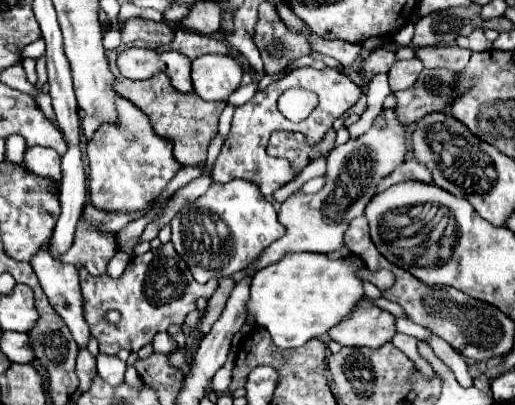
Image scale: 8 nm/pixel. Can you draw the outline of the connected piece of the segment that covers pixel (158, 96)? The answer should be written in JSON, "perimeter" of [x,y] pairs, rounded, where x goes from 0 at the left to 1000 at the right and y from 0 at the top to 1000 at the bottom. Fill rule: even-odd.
{"perimeter":[[[241,109],[221,123],[206,123],[210,158],[217,168],[217,183],[225,188],[225,227],[233,237],[249,242],[252,252],[260,252],[276,277],[283,277],[291,286],[291,301],[295,301],[303,331],[330,341],[338,351],[338,380],[342,380],[342,395],[350,395],[350,405],[396,405],[408,346],[423,326],[423,286],[439,257],[435,252],[400,252],[388,237],[381,237],[377,227],[369,227],[369,232],[346,227],[342,217],[334,217],[322,183],[299,183],[287,198],[241,193],[225,168],[225,138],[237,119],[241,119]]]}

